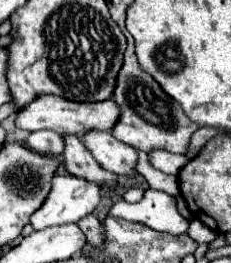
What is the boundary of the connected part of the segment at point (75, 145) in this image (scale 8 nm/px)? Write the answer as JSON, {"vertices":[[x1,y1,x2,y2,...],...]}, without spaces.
{"vertices":[[64,135,64,151,62,151,62,163,68,173,84,177,88,181,94,181,98,185,110,185,114,183,114,175,104,171,90,151,84,147,78,135]]}

